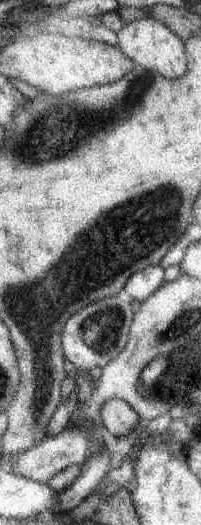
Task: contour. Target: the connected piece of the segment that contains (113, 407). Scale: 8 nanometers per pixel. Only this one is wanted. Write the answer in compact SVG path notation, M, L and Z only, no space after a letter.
M108 400L102 408L102 418L104 418L104 426L106 430L110 430L110 434L118 440L126 440L128 434L136 432L140 428L140 414L134 412L134 408L126 402L126 400Z

